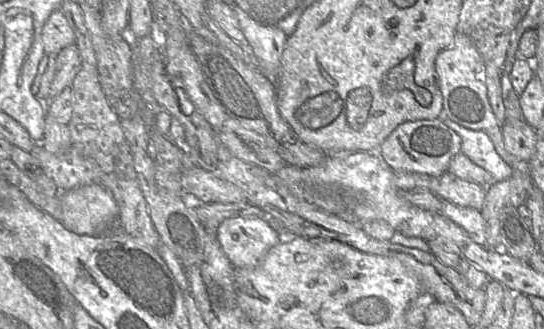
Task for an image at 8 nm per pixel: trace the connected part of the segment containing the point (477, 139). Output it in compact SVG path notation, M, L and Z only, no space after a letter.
M441 117L441 120L460 136L460 153L489 172L495 182L505 180L512 175L513 169L497 154L487 134L465 128L446 117Z

